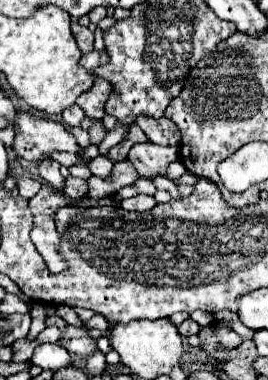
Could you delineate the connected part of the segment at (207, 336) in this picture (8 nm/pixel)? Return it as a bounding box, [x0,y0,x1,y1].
[199,324,241,360]

